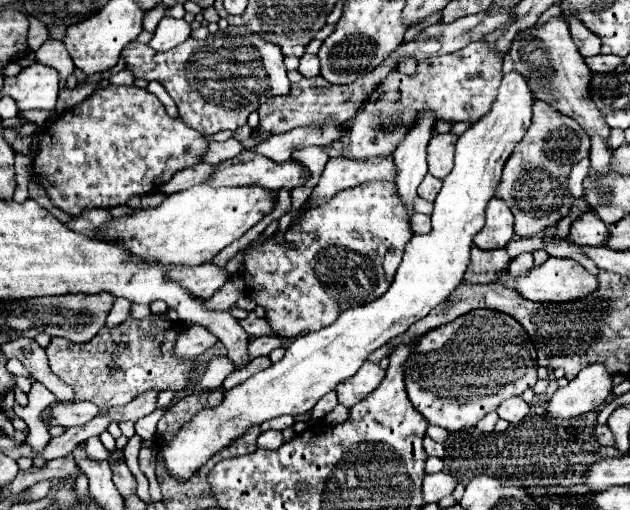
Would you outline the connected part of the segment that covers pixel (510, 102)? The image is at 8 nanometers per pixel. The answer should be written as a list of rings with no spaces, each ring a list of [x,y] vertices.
[[[519,72],[503,76],[491,110],[479,122],[473,122],[455,142],[455,166],[443,178],[441,192],[435,198],[435,210],[431,214],[433,230],[429,234],[415,234],[409,240],[389,290],[369,304],[341,312],[335,324],[295,338],[283,360],[227,390],[225,400],[217,408],[195,414],[191,424],[185,424],[161,452],[171,476],[177,480],[191,478],[215,452],[229,446],[253,424],[263,424],[283,414],[307,414],[323,394],[353,376],[369,352],[403,334],[457,288],[469,266],[473,238],[485,224],[485,208],[501,182],[501,170],[531,124],[533,102],[531,88]]]

